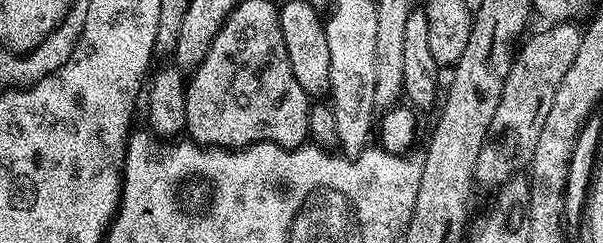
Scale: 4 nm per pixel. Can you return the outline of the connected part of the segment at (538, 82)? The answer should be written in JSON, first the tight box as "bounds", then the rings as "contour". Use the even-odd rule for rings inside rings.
{"bounds":[476,22,581,189],"contour":[[[556,22],[545,32],[536,32],[528,41],[525,39],[519,45],[518,51],[513,55],[510,74],[506,74],[506,86],[502,86],[502,98],[498,98],[498,110],[494,110],[494,122],[490,122],[488,138],[482,146],[482,154],[478,154],[476,163],[476,184],[479,187],[495,189],[507,180],[509,176],[527,169],[534,154],[534,146],[538,143],[538,134],[546,122],[546,114],[550,114],[550,106],[554,106],[554,94],[558,94],[558,86],[562,78],[566,78],[566,70],[574,62],[578,54],[581,25],[576,22]]]}

